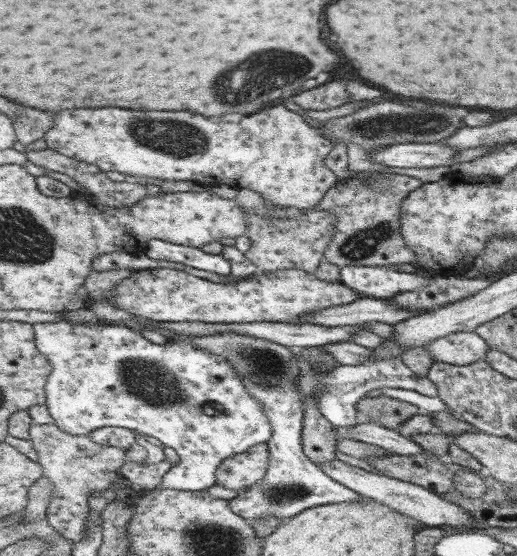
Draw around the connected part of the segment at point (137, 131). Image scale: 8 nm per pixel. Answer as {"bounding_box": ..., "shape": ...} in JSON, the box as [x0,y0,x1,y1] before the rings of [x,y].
{"bounding_box":[45,104,335,209],"shape":[[[277,104],[267,111],[245,117],[241,123],[213,123],[191,111],[131,111],[131,109],[67,109],[55,113],[55,127],[45,135],[47,147],[98,165],[103,171],[118,171],[127,176],[153,177],[163,181],[192,181],[200,185],[224,183],[259,192],[269,205],[311,209],[333,186],[335,175],[323,167],[323,157],[332,149],[329,140],[317,135],[301,113]]]}

